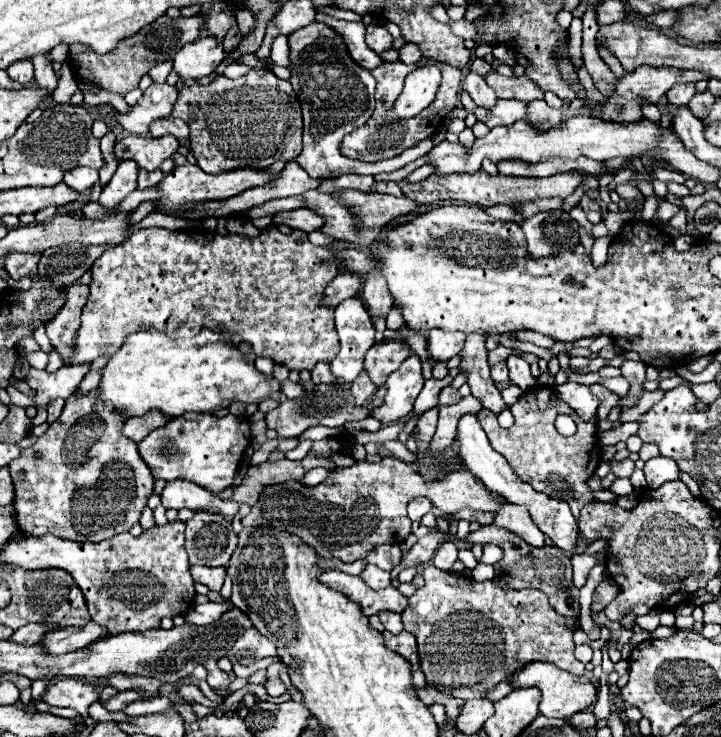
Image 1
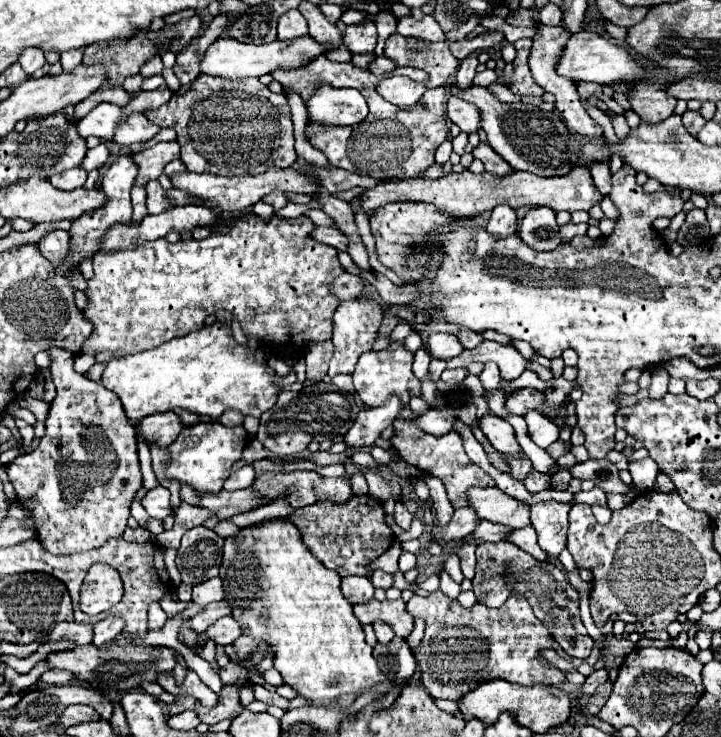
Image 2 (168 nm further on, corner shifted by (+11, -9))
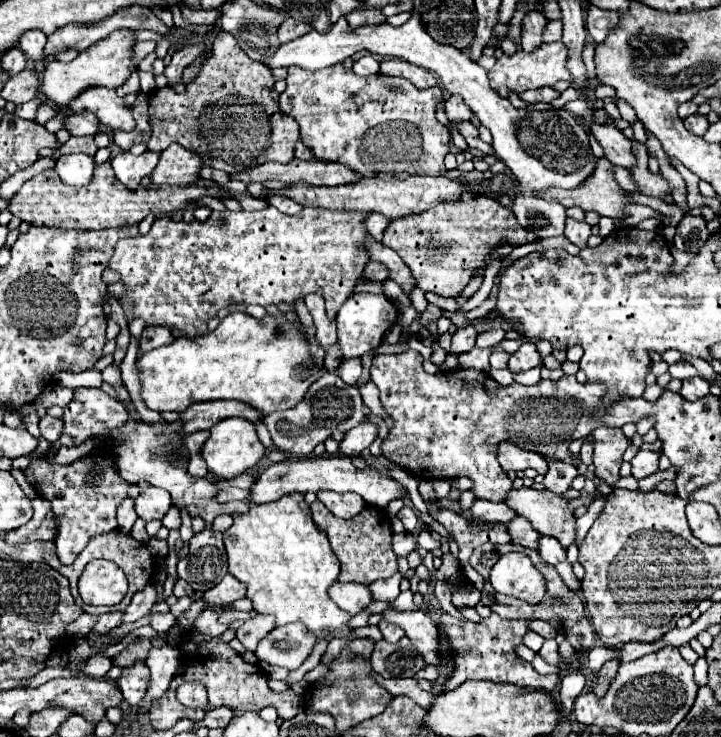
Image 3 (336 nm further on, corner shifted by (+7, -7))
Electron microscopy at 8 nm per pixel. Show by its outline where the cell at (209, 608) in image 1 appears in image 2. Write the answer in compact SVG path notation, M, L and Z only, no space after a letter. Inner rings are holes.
M223 616L205 634L213 638L215 644L227 646L227 644L233 644L241 636L241 624L233 620L233 616Z

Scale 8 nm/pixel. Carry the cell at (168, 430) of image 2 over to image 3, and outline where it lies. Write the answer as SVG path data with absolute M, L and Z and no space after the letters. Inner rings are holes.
M201 402L181 412L179 422L183 432L191 434L199 430L209 430L215 422L223 418L233 418L233 416L247 418L249 422L257 422L261 418L257 410L253 410L251 406L245 406L243 402Z

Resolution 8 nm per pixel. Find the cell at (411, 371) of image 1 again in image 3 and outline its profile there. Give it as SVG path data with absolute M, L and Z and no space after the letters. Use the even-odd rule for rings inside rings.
M363 422L361 426L355 426L353 430L349 430L343 438L343 442L339 444L339 450L347 456L359 456L365 448L371 446L371 442L377 438L379 428L373 422Z

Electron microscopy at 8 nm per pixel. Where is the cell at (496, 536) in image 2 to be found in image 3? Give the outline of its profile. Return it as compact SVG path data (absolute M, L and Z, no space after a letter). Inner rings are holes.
M515 516L511 522L507 522L507 530L509 530L513 544L521 544L527 548L537 546L539 534L537 534L537 530L533 530L533 526L529 526L529 522L525 522L525 518Z

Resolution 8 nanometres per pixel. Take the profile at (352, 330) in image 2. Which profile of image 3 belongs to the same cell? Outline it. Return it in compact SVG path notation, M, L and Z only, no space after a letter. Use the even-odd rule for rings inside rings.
M357 292L351 294L347 302L341 306L335 322L337 322L339 348L343 352L343 360L361 358L365 352L375 350L383 342L385 330L397 322L397 306L391 300L387 300L383 294Z

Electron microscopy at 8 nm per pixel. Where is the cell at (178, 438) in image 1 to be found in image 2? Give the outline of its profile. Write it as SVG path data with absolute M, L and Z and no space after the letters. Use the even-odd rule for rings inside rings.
M195 424L185 426L177 440L169 446L171 464L165 470L169 478L179 480L181 484L191 484L197 492L219 492L223 488L223 482L229 478L231 466L241 460L241 454L247 446L247 432L243 426L227 428L223 424Z

